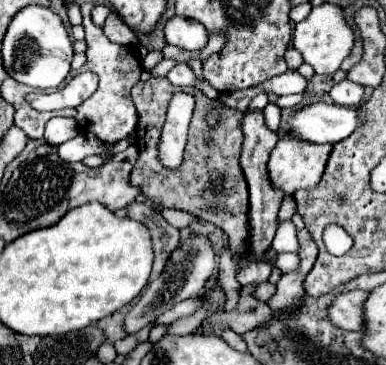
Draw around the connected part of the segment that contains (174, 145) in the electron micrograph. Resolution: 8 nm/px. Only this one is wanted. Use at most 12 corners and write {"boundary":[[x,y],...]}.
{"boundary":[[170,99],[160,141],[162,165],[181,165],[195,99]]}

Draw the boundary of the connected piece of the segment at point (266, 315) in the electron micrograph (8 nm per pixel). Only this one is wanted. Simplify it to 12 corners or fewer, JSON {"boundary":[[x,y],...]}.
{"boundary":[[254,285],[242,287],[236,311],[212,321],[240,335],[268,323],[272,311],[254,299]]}

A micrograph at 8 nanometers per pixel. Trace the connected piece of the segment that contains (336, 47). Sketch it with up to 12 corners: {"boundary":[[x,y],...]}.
{"boundary":[[312,7],[292,43],[318,75],[332,75],[354,47],[342,7]]}

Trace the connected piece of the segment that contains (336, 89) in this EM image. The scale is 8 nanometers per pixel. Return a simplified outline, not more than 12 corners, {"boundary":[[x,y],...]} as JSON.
{"boundary":[[344,79],[332,87],[336,105],[356,107],[364,87]]}

